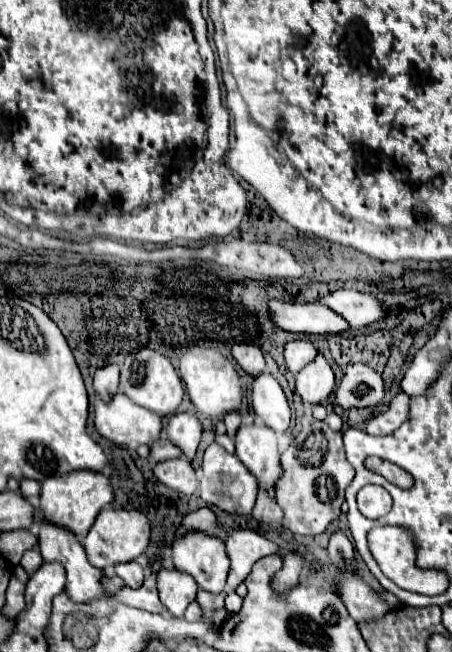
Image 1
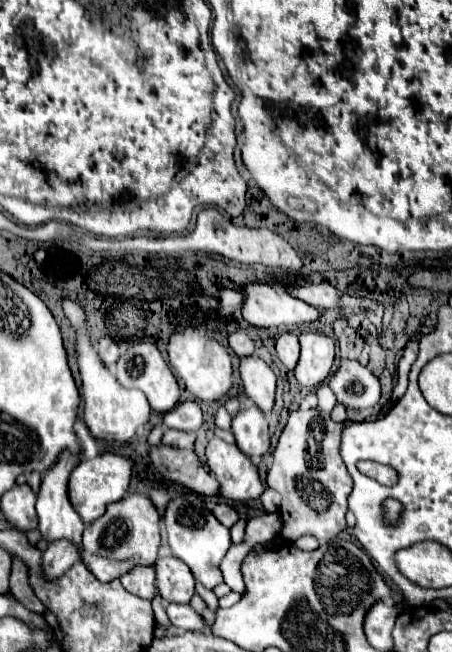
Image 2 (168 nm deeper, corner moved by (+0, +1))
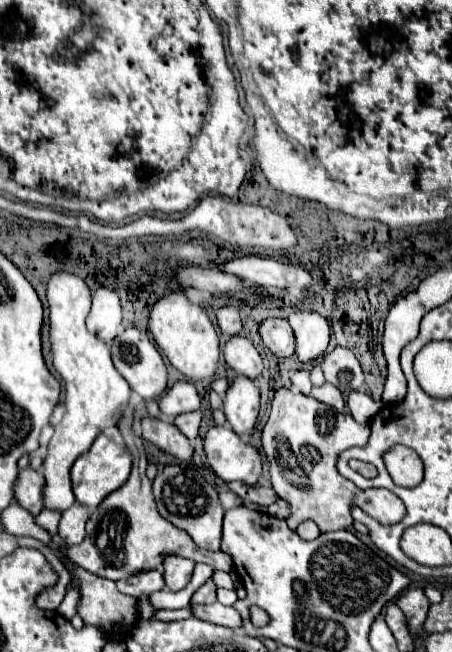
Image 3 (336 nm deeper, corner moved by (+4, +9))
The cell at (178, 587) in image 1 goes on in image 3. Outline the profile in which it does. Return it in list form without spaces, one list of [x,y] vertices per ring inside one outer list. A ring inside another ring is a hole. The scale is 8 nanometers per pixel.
[[[167,556],[163,570],[165,570],[165,584],[171,592],[179,592],[183,590],[193,574],[195,562],[187,560],[187,558],[179,558],[179,556]]]

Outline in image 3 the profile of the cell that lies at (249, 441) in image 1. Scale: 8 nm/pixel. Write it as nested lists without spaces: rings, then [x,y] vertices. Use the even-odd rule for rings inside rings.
[[[237,376],[225,396],[225,416],[237,434],[251,432],[259,414],[259,388],[251,378]]]

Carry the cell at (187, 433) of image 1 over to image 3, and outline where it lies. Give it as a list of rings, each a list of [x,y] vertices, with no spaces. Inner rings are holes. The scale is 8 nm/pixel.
[[[175,382],[159,400],[159,408],[165,416],[175,418],[181,412],[191,412],[191,410],[199,410],[201,406],[201,398],[195,390],[195,386],[191,382]]]

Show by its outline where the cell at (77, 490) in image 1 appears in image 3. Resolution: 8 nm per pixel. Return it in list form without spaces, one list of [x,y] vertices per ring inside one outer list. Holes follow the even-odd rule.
[[[99,434],[97,440],[93,442],[91,450],[85,452],[83,456],[79,456],[71,468],[73,494],[75,494],[77,502],[85,504],[89,510],[95,510],[105,500],[105,496],[109,496],[113,490],[121,488],[127,482],[127,478],[131,474],[131,464],[133,464],[133,458],[121,444],[115,444],[109,436]]]

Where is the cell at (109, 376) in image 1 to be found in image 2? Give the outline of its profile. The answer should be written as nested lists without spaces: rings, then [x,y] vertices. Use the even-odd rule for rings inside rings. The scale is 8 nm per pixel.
[[[101,338],[99,340],[99,358],[105,364],[105,368],[111,370],[119,358],[119,346],[113,344],[109,338]]]

